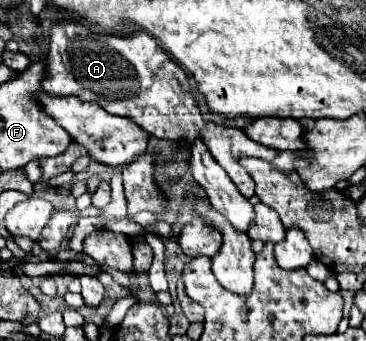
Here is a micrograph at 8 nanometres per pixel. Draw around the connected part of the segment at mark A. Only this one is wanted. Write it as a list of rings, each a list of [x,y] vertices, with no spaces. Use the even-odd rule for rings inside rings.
[[[66,21],[54,23],[52,27],[48,77],[42,81],[42,89],[52,97],[74,95],[82,101],[94,101],[108,113],[134,115],[138,125],[148,133],[156,133],[154,137],[158,139],[182,141],[186,145],[194,145],[194,141],[200,139],[244,197],[255,194],[255,184],[248,171],[238,163],[240,155],[260,157],[272,163],[280,173],[294,173],[294,159],[300,155],[312,157],[310,151],[276,151],[252,141],[242,129],[204,121],[198,115],[198,107],[192,91],[188,89],[190,83],[186,77],[186,71],[174,65],[174,61],[170,61],[158,43],[144,31],[138,31],[132,37],[100,35],[90,31],[90,27],[80,21]],[[142,69],[146,69],[146,77],[142,77]]]

